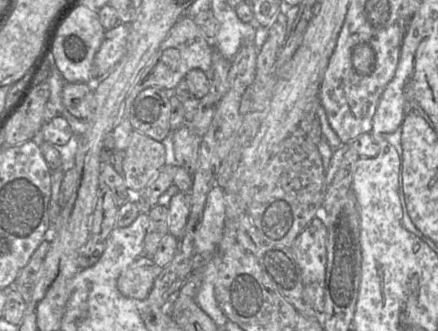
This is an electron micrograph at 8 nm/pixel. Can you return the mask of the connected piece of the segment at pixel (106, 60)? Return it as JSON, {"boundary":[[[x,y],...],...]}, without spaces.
{"boundary":[[[118,23],[114,28],[106,30],[103,42],[95,55],[95,77],[103,77],[125,55],[130,26]]]}

